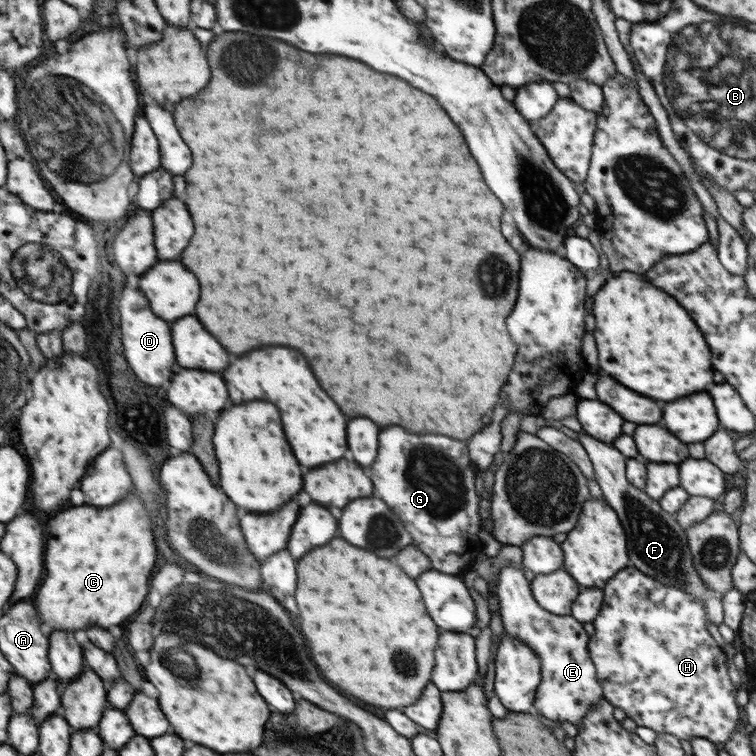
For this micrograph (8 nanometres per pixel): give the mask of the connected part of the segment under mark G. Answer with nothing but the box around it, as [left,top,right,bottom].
[370,426,483,574]

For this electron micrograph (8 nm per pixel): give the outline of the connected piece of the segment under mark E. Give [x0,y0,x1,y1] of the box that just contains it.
[496,567,604,728]

